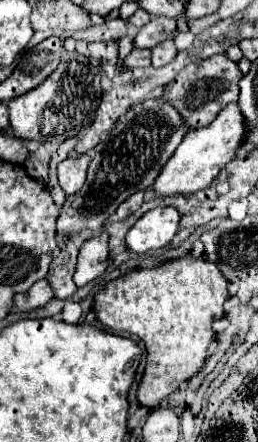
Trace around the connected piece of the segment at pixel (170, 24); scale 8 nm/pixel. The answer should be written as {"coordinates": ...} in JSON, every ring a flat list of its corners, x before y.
{"coordinates":[[153,16,151,22,145,24,135,36,135,46,139,50,151,50,157,44,169,40,173,32,175,32,175,20,165,18,165,16,157,16,157,18]]}

